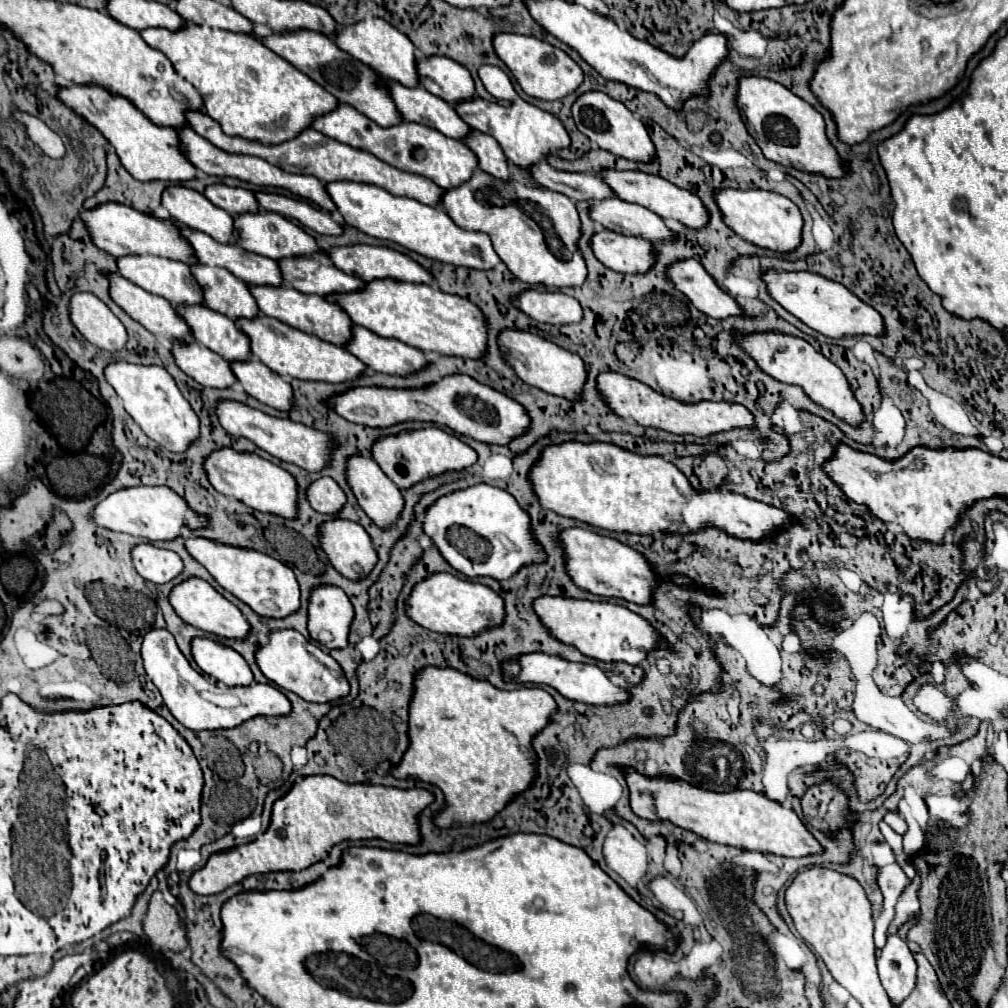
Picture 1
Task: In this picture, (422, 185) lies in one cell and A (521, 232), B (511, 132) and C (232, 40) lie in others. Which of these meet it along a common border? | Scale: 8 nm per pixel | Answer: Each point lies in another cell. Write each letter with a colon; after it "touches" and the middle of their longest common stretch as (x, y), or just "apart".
A: touches (440, 197)
B: apart
C: touches (248, 138)

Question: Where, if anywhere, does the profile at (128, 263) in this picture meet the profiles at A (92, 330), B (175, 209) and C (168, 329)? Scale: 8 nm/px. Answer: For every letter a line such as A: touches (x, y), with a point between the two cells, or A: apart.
A: apart
B: apart
C: touches (144, 289)

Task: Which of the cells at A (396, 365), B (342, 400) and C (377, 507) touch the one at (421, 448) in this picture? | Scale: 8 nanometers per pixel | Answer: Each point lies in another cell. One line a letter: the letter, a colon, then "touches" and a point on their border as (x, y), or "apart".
A: apart
B: touches (441, 425)
C: touches (385, 473)

